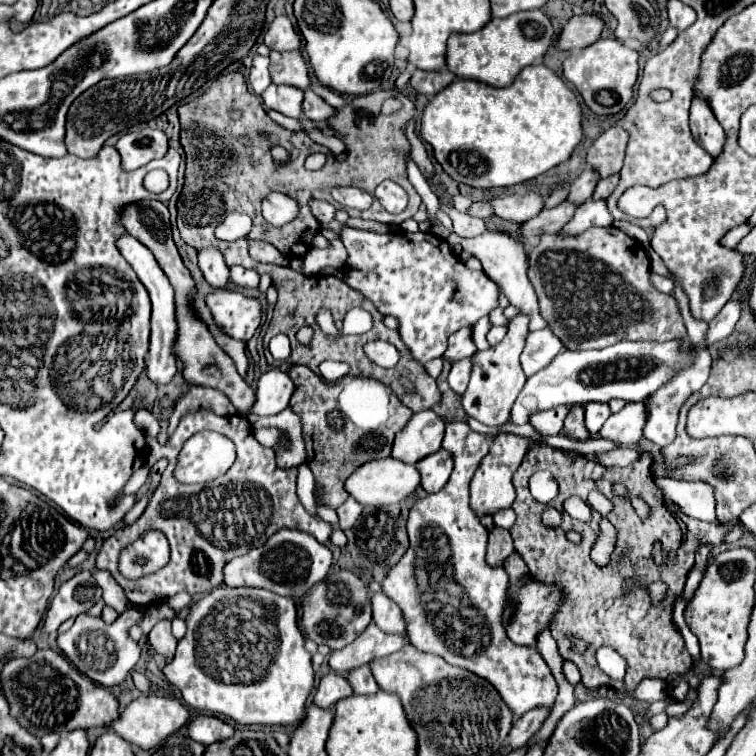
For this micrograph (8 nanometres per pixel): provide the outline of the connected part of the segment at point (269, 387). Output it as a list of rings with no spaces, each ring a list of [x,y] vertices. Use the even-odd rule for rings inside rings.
[[[271,369],[271,371],[263,373],[257,381],[253,409],[249,409],[247,413],[237,413],[237,415],[243,415],[243,417],[275,415],[289,407],[289,399],[293,395],[293,391],[295,391],[295,385],[289,379],[289,375],[281,369]]]

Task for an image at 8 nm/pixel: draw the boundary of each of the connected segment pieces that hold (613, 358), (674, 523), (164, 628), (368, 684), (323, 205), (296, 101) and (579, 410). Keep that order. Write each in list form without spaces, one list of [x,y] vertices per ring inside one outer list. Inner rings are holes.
[[[673,339],[665,343],[655,341],[621,341],[617,345],[599,351],[561,351],[545,369],[527,379],[519,393],[511,419],[515,425],[523,425],[537,411],[553,409],[557,405],[585,405],[591,401],[625,399],[645,401],[647,395],[665,385],[675,371],[691,361],[691,349],[687,341]]]
[[[533,445],[529,449],[523,465],[517,469],[517,473],[513,477],[513,485],[517,491],[517,497],[513,503],[517,521],[511,527],[515,551],[527,563],[533,577],[537,577],[539,581],[547,581],[547,579],[559,581],[561,587],[565,589],[567,599],[565,599],[565,605],[561,605],[559,613],[555,615],[551,635],[557,641],[561,657],[573,661],[579,667],[579,671],[583,675],[583,685],[589,689],[611,687],[615,691],[629,693],[629,691],[635,691],[635,687],[639,685],[639,681],[643,677],[667,679],[671,675],[683,675],[691,667],[691,655],[685,649],[685,641],[673,621],[675,597],[684,590],[687,573],[693,567],[697,547],[701,547],[705,543],[721,545],[723,535],[729,531],[731,525],[739,525],[739,521],[735,519],[729,523],[721,523],[721,521],[703,523],[697,519],[691,521],[687,515],[679,513],[679,509],[671,501],[667,501],[659,493],[659,489],[653,485],[649,453],[643,453],[641,459],[637,463],[629,465],[627,469],[619,469],[619,467],[595,467],[595,463],[587,461],[581,453],[575,453],[575,451],[565,453],[563,449]],[[539,469],[551,471],[555,481],[559,483],[559,495],[551,501],[551,505],[561,505],[561,509],[563,509],[563,501],[567,497],[579,495],[585,499],[591,489],[605,493],[607,499],[615,505],[613,511],[607,515],[607,519],[617,529],[615,553],[613,553],[613,559],[609,565],[599,567],[589,561],[591,545],[599,537],[599,527],[597,527],[597,523],[601,519],[599,513],[593,511],[591,523],[571,519],[569,515],[565,515],[565,523],[559,527],[545,527],[541,523],[541,513],[545,511],[543,503],[537,503],[527,489],[529,477]],[[615,481],[619,481],[627,487],[629,497],[613,495]],[[631,497],[641,497],[643,501],[647,501],[651,505],[649,519],[663,519],[663,521],[649,523],[649,521],[637,517],[635,509],[631,505]],[[567,531],[577,531],[583,539],[579,543],[571,543],[565,537]],[[685,533],[687,533],[689,541],[689,561],[683,561],[687,555],[683,555],[683,549],[681,549],[681,538],[684,538]],[[655,541],[663,543],[663,557],[665,557],[663,565],[655,565],[651,561],[651,549],[653,549]],[[623,553],[627,553],[625,561],[621,561]],[[629,577],[637,583],[637,587],[625,589],[625,579],[629,579]],[[655,581],[661,581],[667,585],[667,597],[657,605],[653,605],[649,601],[649,593],[645,593],[645,587]],[[571,637],[581,637],[581,639],[589,641],[589,649],[583,655],[577,655],[571,649],[571,641],[569,641]],[[605,645],[613,647],[627,661],[627,673],[625,673],[623,681],[613,681],[599,669],[599,665],[595,661],[595,651]]]
[[[159,621],[153,631],[149,633],[149,645],[163,655],[165,659],[175,655],[175,647],[177,647],[177,639],[171,633],[171,623],[169,621]]]
[[[361,665],[357,669],[351,669],[347,673],[347,679],[357,695],[373,695],[379,691],[379,685],[377,685],[375,677],[371,675],[369,665]]]
[[[309,201],[309,207],[311,207],[311,211],[313,211],[313,215],[321,221],[321,223],[331,223],[333,219],[335,219],[335,207],[331,205],[331,203],[327,203],[327,201]]]
[[[269,85],[267,91],[261,95],[263,103],[267,109],[279,111],[287,117],[303,117],[303,91],[295,89],[295,87],[287,87],[287,85]]]
[[[575,407],[569,413],[569,417],[565,419],[563,433],[569,435],[569,437],[573,437],[573,439],[579,439],[579,441],[589,439],[589,431],[585,429],[585,423],[583,423],[583,407]]]

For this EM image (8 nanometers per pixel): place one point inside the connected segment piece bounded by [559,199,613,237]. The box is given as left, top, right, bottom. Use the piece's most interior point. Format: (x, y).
(592, 213)

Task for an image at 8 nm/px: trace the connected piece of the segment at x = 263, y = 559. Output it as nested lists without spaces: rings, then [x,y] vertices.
[[[281,529],[267,539],[265,545],[237,557],[225,565],[225,585],[227,587],[257,587],[267,589],[277,595],[287,595],[299,599],[315,583],[323,581],[331,567],[331,551],[315,541],[309,533],[297,529]]]

